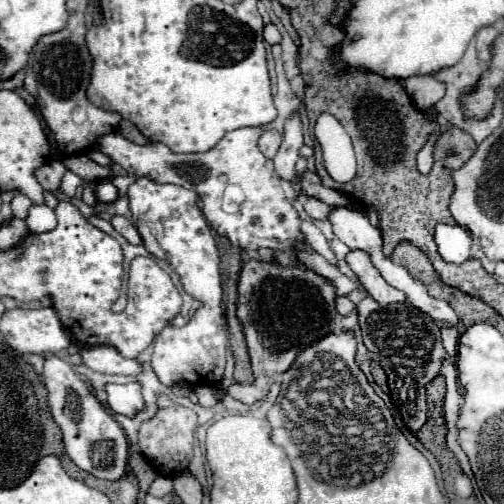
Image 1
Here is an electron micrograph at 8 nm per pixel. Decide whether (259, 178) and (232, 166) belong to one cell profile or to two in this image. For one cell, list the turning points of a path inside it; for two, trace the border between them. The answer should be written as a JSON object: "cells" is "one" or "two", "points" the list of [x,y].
{"cells":"one","points":[[246,175]]}

